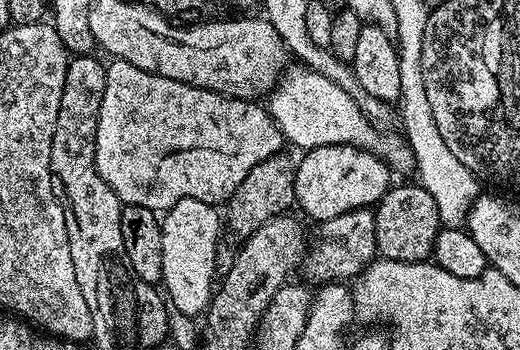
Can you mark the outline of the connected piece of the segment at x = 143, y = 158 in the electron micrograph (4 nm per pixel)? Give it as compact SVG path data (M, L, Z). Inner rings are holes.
M112 59L107 64L105 98L101 98L97 118L95 165L97 174L109 182L113 194L124 204L145 206L157 214L166 213L185 198L212 206L222 205L231 199L233 190L245 182L245 174L249 174L257 162L280 155L284 148L283 132L262 103L222 96L173 78L161 78L124 60Z

